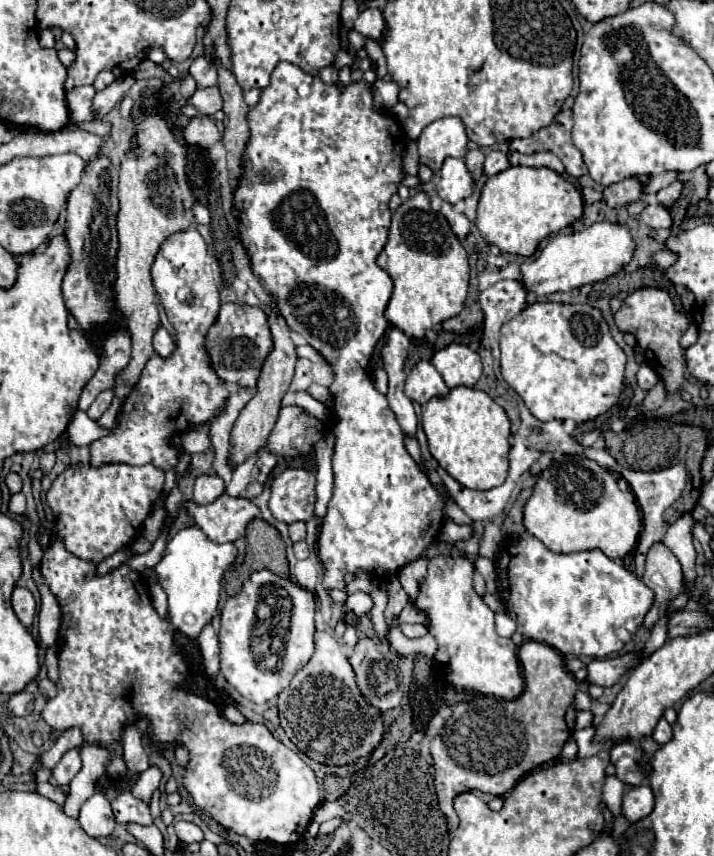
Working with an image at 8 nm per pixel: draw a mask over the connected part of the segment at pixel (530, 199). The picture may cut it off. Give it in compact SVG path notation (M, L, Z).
M509 167L499 175L487 177L479 209L477 229L489 245L499 247L505 253L531 257L537 245L551 233L573 225L583 213L583 197L573 183L565 181L559 173L547 167Z

